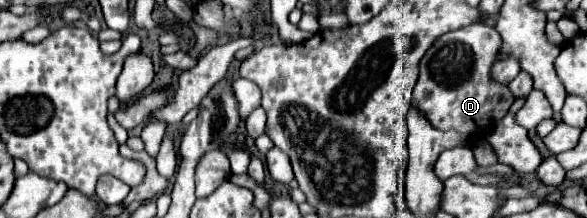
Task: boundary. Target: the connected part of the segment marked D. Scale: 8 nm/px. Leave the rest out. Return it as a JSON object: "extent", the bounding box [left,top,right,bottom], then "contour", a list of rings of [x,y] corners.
{"extent":[412,23,516,139],"contour":[[[476,23],[442,35],[420,61],[420,77],[412,93],[414,109],[422,109],[430,125],[440,131],[460,131],[480,139],[486,137],[476,133],[490,131],[490,127],[502,121],[516,99],[508,85],[492,79],[492,65],[498,59],[500,47],[502,39],[488,23]]]}

